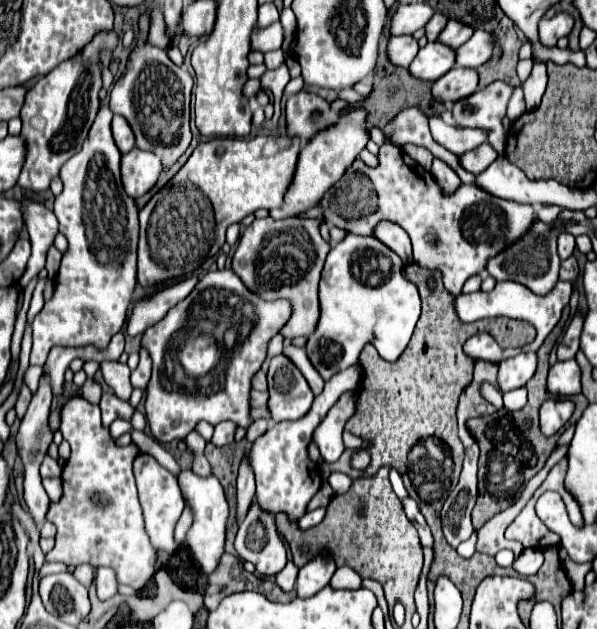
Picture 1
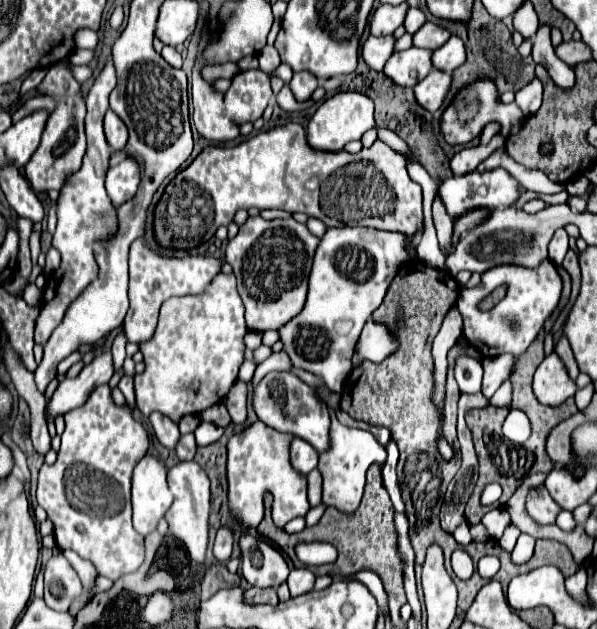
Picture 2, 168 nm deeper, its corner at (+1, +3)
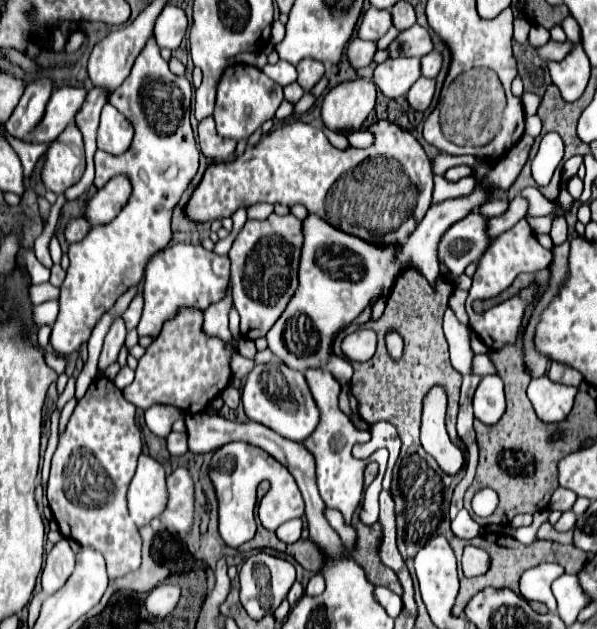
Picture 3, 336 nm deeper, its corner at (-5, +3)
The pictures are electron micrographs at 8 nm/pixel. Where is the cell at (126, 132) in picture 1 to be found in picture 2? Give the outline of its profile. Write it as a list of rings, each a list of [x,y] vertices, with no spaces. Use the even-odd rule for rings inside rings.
[[[108,110],[104,116],[104,134],[112,150],[124,150],[128,140],[128,130],[126,124],[112,110]]]

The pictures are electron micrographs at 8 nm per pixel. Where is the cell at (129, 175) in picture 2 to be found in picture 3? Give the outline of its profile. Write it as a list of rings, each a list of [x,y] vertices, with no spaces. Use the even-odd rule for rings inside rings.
[[[114,176],[104,188],[96,190],[90,196],[88,208],[86,208],[86,214],[88,214],[86,218],[96,226],[112,222],[112,218],[128,202],[128,196],[130,196],[128,176]]]

